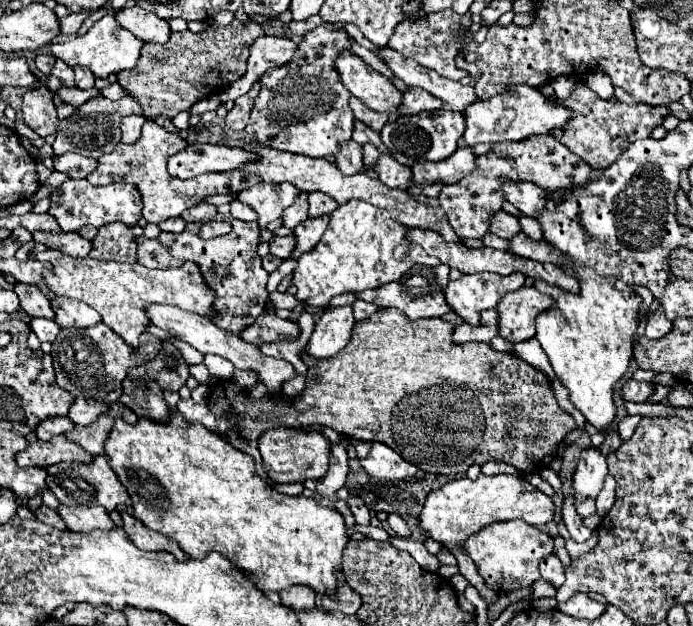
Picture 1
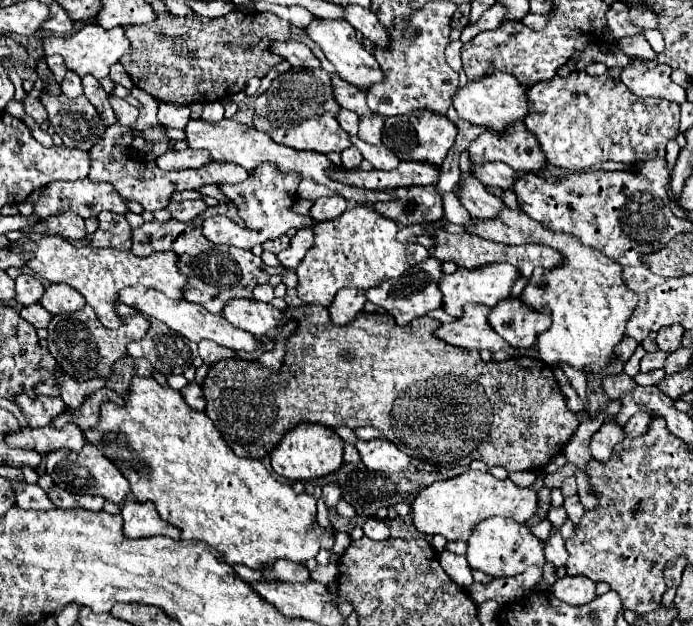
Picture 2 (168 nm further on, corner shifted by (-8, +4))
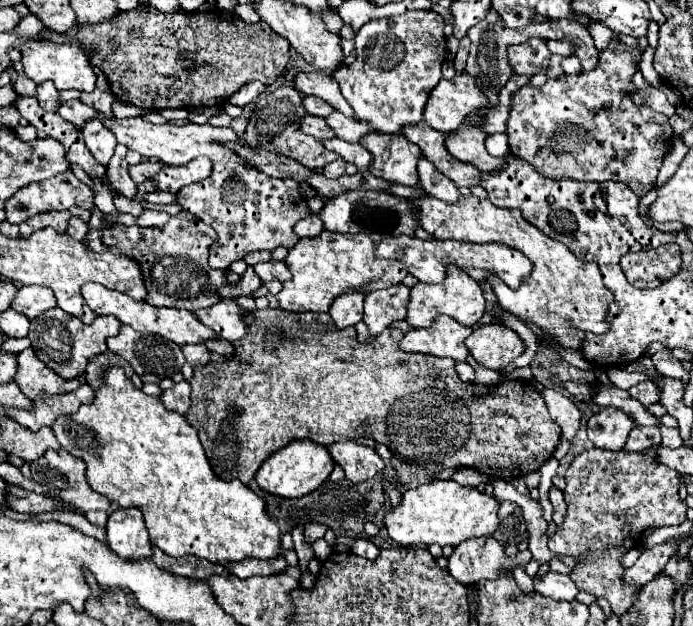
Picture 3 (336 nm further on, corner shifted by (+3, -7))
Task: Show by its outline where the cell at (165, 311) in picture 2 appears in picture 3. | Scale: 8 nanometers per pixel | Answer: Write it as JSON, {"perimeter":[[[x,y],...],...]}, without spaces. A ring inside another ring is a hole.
{"perimeter":[[[86,284],[82,288],[82,296],[86,300],[86,304],[98,314],[112,314],[116,316],[122,324],[128,324],[132,326],[134,330],[138,332],[148,332],[148,334],[158,334],[162,338],[168,338],[172,342],[176,342],[178,346],[184,346],[184,344],[204,344],[208,340],[216,340],[218,336],[206,328],[200,320],[196,320],[196,316],[188,310],[178,310],[178,308],[156,308],[156,306],[150,306],[146,302],[138,302],[138,300],[132,300],[130,296],[126,296],[124,292],[116,292],[116,290],[108,290],[104,288],[102,284]]]}

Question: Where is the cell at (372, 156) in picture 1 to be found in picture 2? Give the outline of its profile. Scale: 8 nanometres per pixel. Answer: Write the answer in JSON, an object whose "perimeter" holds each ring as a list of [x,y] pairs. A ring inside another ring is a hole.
{"perimeter":[[[379,115],[361,117],[357,137],[371,143],[371,145],[379,145],[381,143],[381,129],[383,129],[383,117],[379,117]]]}

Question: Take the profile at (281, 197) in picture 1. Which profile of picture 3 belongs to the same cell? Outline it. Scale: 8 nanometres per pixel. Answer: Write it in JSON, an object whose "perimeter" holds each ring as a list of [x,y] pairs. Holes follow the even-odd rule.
{"perimeter":[[[214,164],[210,178],[178,192],[178,204],[216,230],[218,242],[209,247],[208,260],[212,268],[220,270],[226,270],[232,262],[242,260],[254,250],[274,250],[276,246],[294,248],[300,240],[294,224],[310,214],[296,180],[272,178],[256,168],[240,168],[236,164]]]}

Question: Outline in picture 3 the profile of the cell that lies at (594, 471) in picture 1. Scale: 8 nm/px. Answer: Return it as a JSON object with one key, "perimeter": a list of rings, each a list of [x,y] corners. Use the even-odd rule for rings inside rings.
{"perimeter":[[[602,408],[588,420],[588,438],[596,448],[622,450],[628,432],[634,428],[632,420],[614,408]]]}

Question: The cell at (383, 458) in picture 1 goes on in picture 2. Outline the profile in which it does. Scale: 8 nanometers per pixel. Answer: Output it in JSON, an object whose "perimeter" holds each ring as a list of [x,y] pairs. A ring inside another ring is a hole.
{"perimeter":[[[385,439],[357,441],[355,447],[357,447],[365,467],[379,471],[379,473],[403,471],[411,463],[411,457],[407,457],[403,451],[397,449],[397,445],[393,445],[391,441],[385,441]]]}

